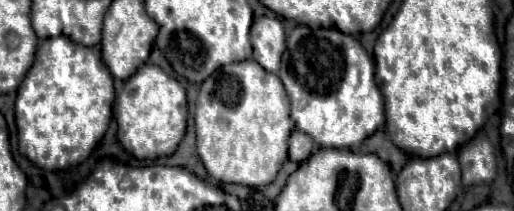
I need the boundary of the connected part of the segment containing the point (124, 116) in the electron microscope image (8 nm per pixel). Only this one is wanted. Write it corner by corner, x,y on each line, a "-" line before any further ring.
150,62
142,64
142,68
138,68
138,72
126,80
116,98
118,140
124,150
134,154
138,160
154,160
174,154
186,132
186,116
186,90
176,78
168,76
160,66

